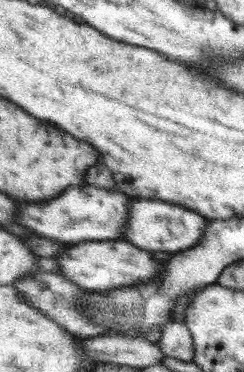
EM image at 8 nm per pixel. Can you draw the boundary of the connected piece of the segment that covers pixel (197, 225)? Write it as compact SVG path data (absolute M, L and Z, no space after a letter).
M134 198L130 202L128 219L121 239L150 253L156 251L170 254L178 253L179 251L191 249L197 244L209 220L209 218L194 210L189 210L172 202Z

